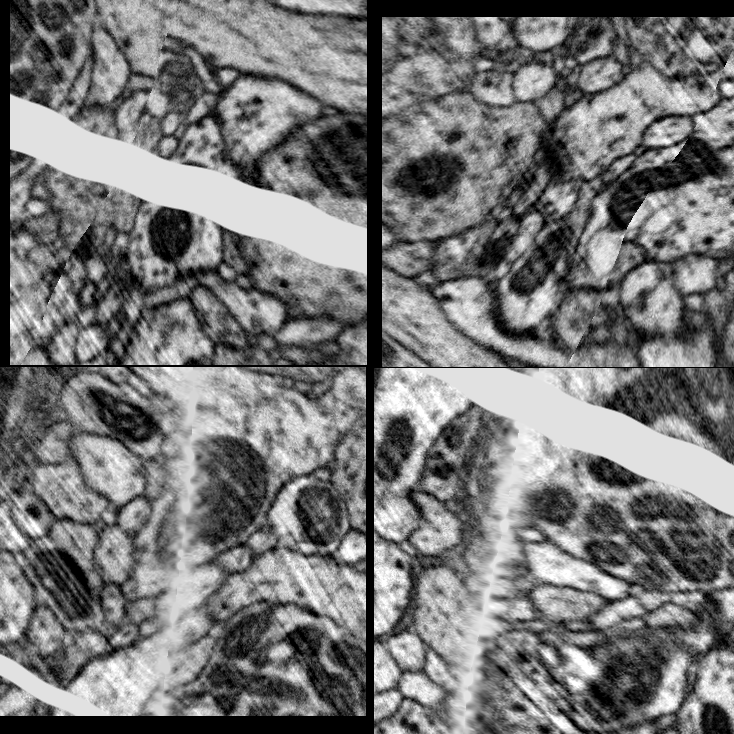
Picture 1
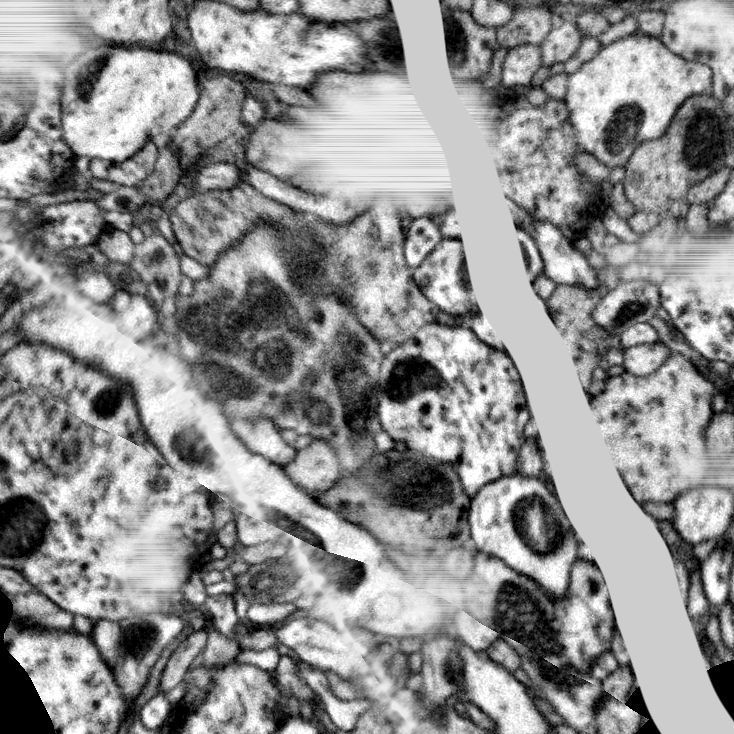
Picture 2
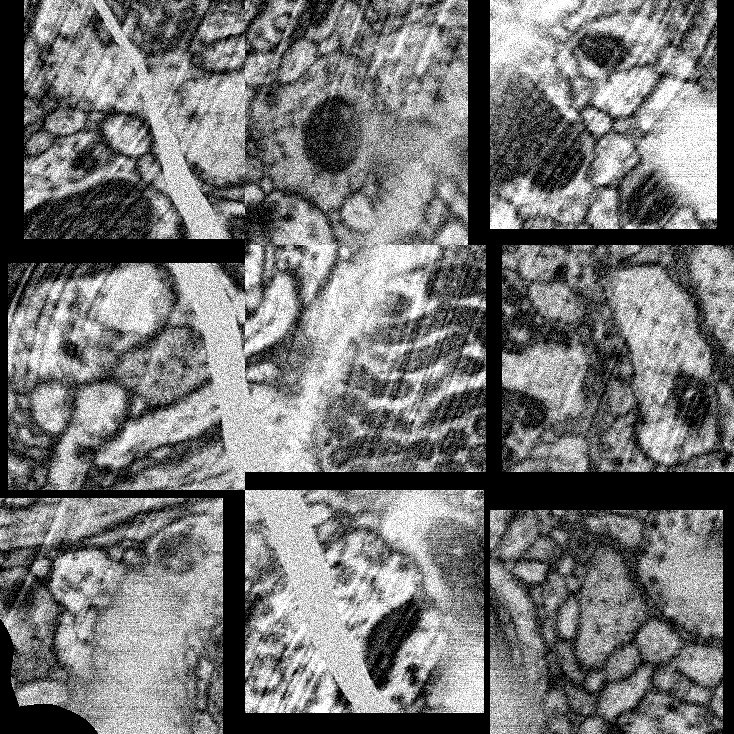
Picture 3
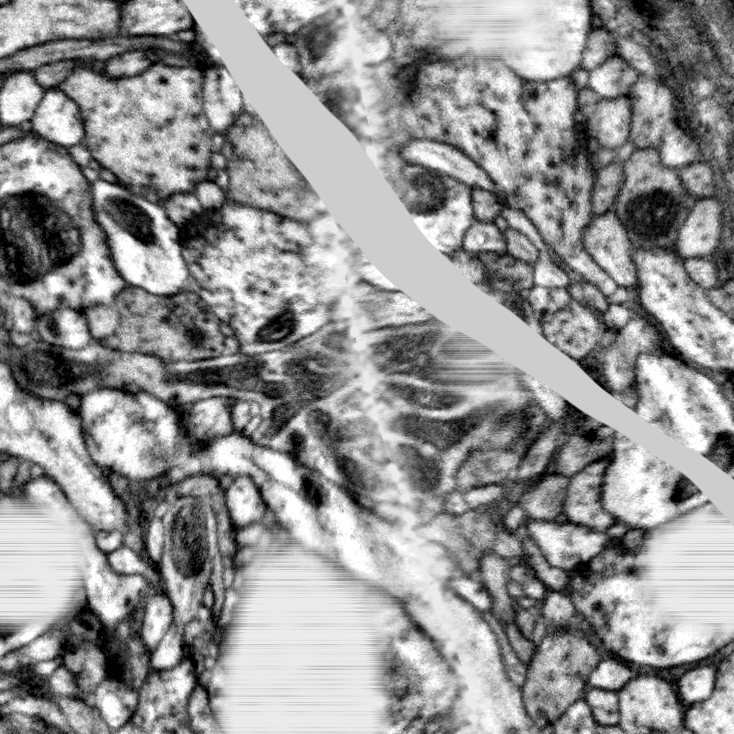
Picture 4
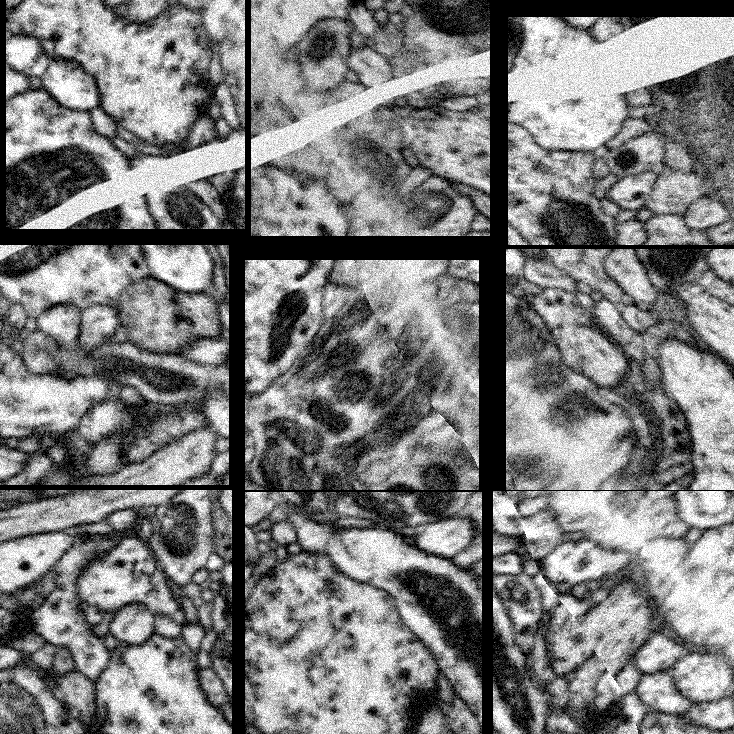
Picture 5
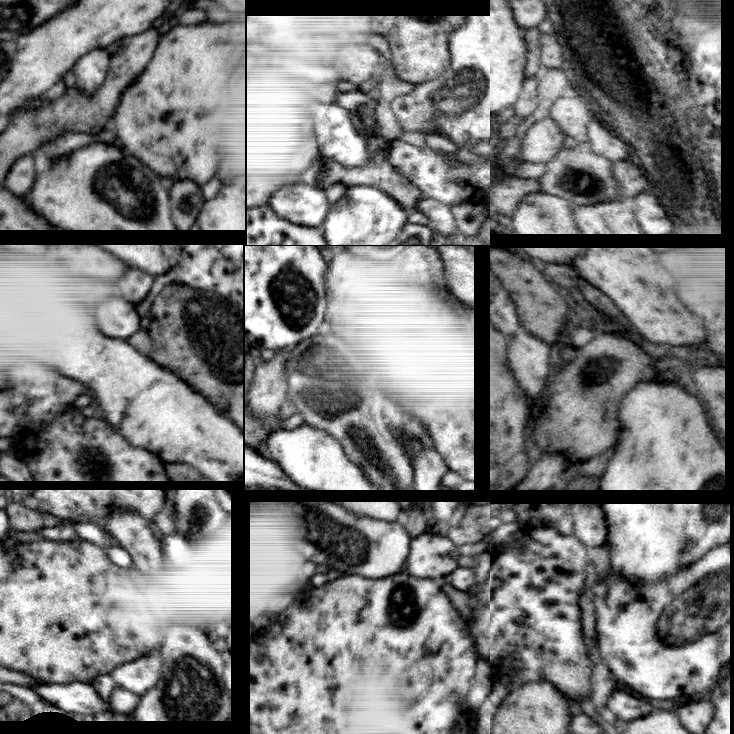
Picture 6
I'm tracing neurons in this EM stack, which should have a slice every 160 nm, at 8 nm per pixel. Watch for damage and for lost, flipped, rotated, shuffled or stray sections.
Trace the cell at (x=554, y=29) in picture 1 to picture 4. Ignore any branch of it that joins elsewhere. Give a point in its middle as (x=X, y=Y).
(x=168, y=10)

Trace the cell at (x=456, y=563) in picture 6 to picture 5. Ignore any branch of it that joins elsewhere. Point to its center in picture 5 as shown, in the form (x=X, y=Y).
(x=444, y=538)

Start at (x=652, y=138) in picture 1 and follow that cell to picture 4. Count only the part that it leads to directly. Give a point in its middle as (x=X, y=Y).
(x=56, y=120)

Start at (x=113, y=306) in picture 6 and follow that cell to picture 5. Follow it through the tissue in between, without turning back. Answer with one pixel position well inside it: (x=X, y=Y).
(x=64, y=325)

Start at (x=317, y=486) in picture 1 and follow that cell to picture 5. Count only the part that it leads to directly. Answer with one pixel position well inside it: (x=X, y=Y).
(x=437, y=216)

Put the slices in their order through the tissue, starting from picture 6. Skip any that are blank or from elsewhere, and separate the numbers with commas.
6, 2, 4, 5, 3, 1

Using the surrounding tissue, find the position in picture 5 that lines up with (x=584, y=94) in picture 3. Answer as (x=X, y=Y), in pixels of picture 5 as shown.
(x=616, y=190)

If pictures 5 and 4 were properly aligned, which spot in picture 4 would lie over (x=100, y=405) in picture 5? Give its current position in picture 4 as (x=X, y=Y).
(x=102, y=414)

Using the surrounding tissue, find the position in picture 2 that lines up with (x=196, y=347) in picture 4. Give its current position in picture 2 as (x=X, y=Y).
(x=402, y=485)

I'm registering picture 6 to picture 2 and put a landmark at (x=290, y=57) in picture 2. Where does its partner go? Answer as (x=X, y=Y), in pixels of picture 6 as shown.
(x=629, y=268)

